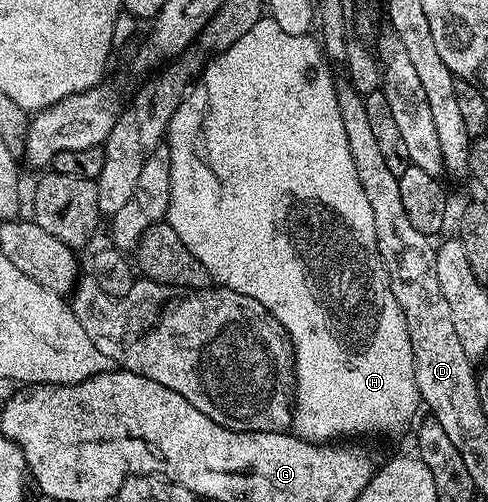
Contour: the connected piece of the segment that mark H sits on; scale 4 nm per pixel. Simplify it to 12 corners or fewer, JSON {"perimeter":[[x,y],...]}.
{"perimeter":[[263,18],[165,219],[294,347],[292,432],[398,432],[412,342],[331,65]]}

